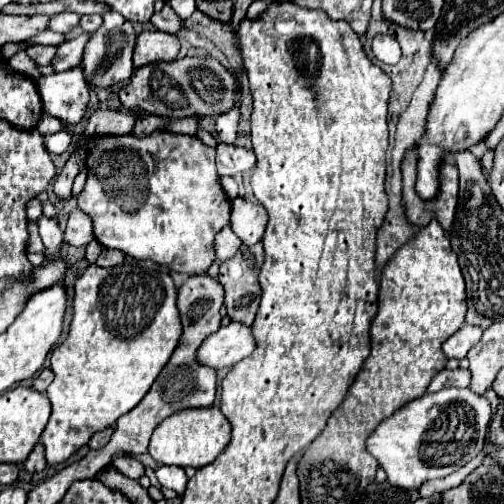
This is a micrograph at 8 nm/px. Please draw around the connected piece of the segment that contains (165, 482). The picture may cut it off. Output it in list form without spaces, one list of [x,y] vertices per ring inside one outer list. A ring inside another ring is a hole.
[[[162,465],[156,469],[156,477],[160,481],[162,487],[168,487],[168,489],[174,489],[178,491],[178,495],[182,495],[182,491],[186,489],[186,475],[184,475],[184,469],[180,467],[172,467],[172,465]]]

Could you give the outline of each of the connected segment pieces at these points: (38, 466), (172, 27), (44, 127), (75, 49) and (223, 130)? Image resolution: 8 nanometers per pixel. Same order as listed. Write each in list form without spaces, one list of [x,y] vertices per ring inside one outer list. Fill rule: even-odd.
[[[36,443],[36,447],[32,449],[30,457],[24,461],[24,467],[28,473],[40,473],[46,467],[46,457],[44,457],[44,445]]]
[[[166,3],[162,13],[154,13],[150,23],[156,27],[156,29],[162,29],[162,31],[168,31],[168,33],[178,33],[182,29],[182,21],[178,19],[178,15],[170,9],[170,5]]]
[[[44,115],[44,117],[40,119],[40,123],[38,123],[38,131],[40,131],[42,135],[52,135],[52,133],[62,131],[62,129],[64,129],[64,125],[62,125],[58,119],[50,119],[48,115]]]
[[[82,33],[80,37],[62,43],[62,45],[58,47],[56,59],[52,61],[52,67],[54,67],[56,71],[68,71],[68,69],[72,69],[72,67],[78,67],[78,65],[80,65],[80,59],[82,59],[82,51],[84,51],[88,39],[90,39],[90,35],[88,35],[88,33]]]
[[[232,109],[232,113],[224,113],[216,119],[216,135],[222,143],[234,143],[236,139],[236,125],[240,119],[240,111]]]

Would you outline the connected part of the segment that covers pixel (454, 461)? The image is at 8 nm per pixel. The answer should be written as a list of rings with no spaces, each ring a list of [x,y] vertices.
[[[452,387],[438,393],[424,393],[384,419],[366,441],[366,447],[378,459],[392,485],[418,489],[426,479],[438,479],[458,471],[482,451],[492,415],[490,409],[490,401],[470,389]]]

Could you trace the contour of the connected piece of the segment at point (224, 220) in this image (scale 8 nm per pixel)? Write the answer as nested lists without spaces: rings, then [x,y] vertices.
[[[154,131],[148,137],[98,137],[92,147],[86,147],[88,179],[78,195],[78,207],[92,217],[94,237],[106,249],[118,249],[134,259],[152,259],[176,273],[204,275],[214,257],[214,237],[230,223],[230,199],[220,187],[220,177],[214,165],[216,149],[202,145],[192,135],[172,135]]]

